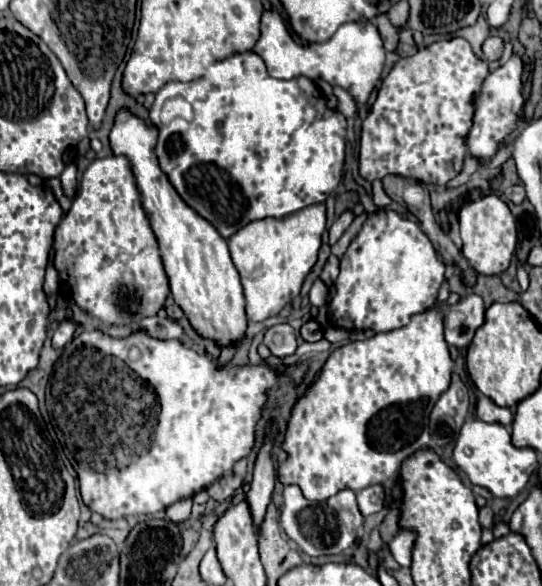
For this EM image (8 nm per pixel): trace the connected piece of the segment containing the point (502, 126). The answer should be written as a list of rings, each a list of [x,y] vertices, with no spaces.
[[[512,56],[504,66],[496,68],[482,84],[482,92],[476,100],[476,114],[474,114],[474,126],[470,130],[470,136],[466,138],[470,152],[476,158],[490,158],[500,148],[504,138],[516,128],[516,120],[522,112],[524,98],[522,98],[522,72],[524,64],[520,56]]]

